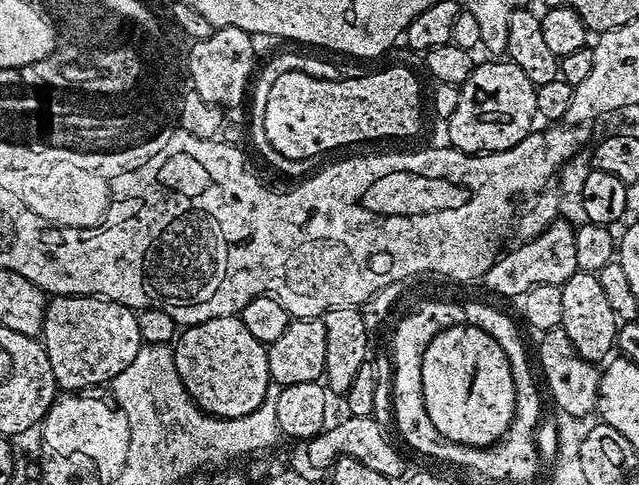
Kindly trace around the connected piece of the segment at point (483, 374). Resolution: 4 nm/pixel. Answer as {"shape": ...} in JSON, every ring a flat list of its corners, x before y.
{"shape":[[471,323,455,325,434,335,434,339,430,339,430,347,426,347,426,355,422,355,422,396,424,397,426,414,446,439,471,446,492,445,503,437,514,415,514,379,510,375,510,363,502,351,502,347,498,347,498,343,494,343,494,339,490,335,486,335,486,331,482,331,478,325]]}

